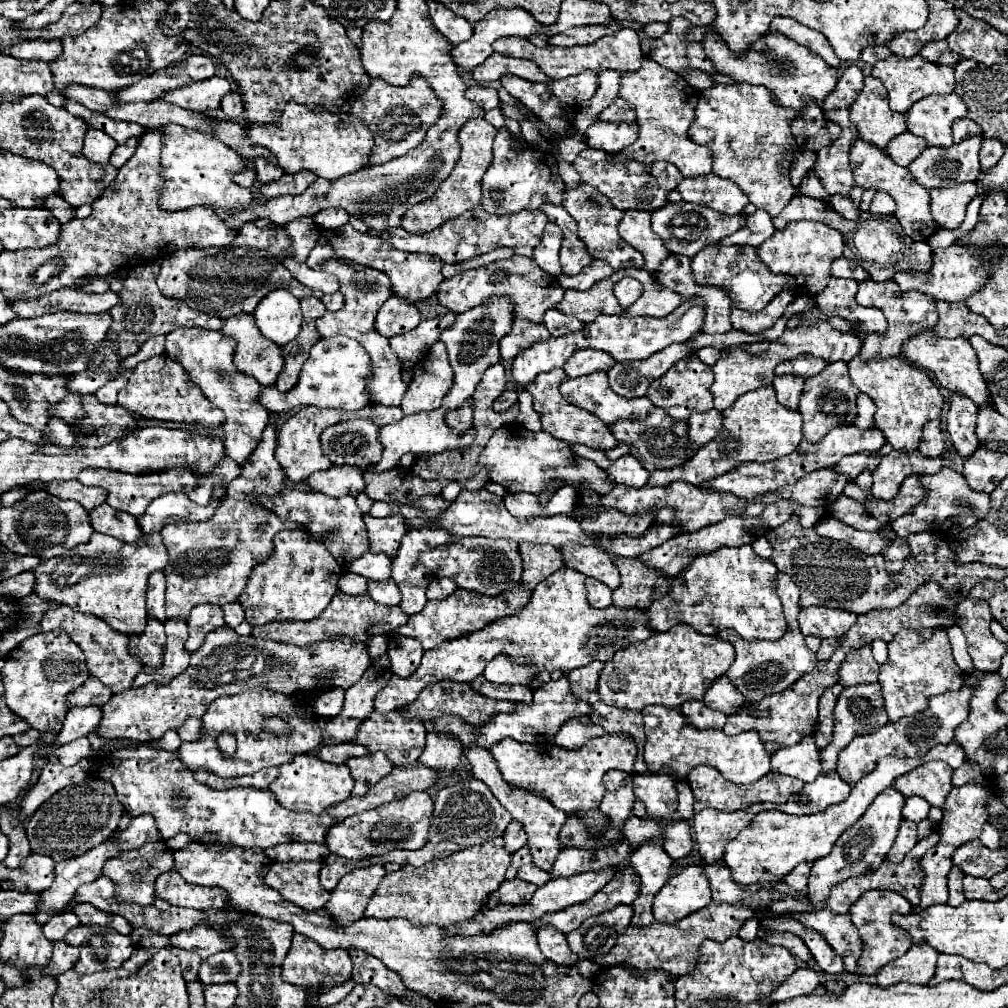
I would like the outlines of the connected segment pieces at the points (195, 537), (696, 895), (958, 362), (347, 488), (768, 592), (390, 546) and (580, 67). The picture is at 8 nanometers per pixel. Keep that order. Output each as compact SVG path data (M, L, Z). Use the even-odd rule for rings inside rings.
M269 413L269 425L263 431L263 437L255 451L249 455L241 467L241 475L229 483L227 493L217 507L215 515L203 523L169 523L161 529L163 541L169 549L171 565L167 565L167 617L183 617L199 603L225 605L237 601L251 569L263 561L273 549L273 537L281 529L303 529L299 523L279 521L267 509L253 509L247 505L247 493L279 493L285 483L281 465L275 461L275 429L277 419Z
M701 865L683 867L655 895L653 915L659 921L679 921L689 913L703 909L711 901L709 881Z
M933 329L927 333L921 333L919 337L913 337L911 341L907 341L903 345L901 355L905 359L909 359L911 363L917 363L919 367L935 373L935 379L951 393L959 393L963 397L969 397L975 405L987 405L991 403L991 395L987 389L987 383L979 371L977 365L977 357L975 351L971 349L969 341L959 337L959 339L943 339L943 341L935 341L935 333Z
M333 465L327 471L319 471L307 477L307 485L311 491L325 493L327 497L343 497L343 495L359 495L365 491L363 471L359 467L343 467Z
M751 545L739 549L719 549L711 555L695 557L695 561L679 573L671 593L661 597L647 609L655 631L669 631L683 623L701 635L715 635L723 629L735 629L743 639L775 639L783 635L781 601L773 589L777 567L769 559L753 553Z
M401 513L389 515L385 519L377 519L377 517L367 515L367 517L363 517L363 521L369 531L371 553L385 553L387 557L395 559L401 539L409 531L405 517Z
M621 29L613 35L607 35L591 45L581 45L581 47L535 47L531 45L531 41L523 39L523 37L515 37L511 39L511 57L517 57L517 59L529 59L533 63L539 65L539 69L547 75L547 77L553 77L553 79L565 79L565 77L571 77L571 75L577 75L585 69L593 71L593 73L601 73L605 69L613 69L613 71L619 71L619 73L633 73L639 69L641 61L643 61L643 51L641 51L641 45L639 45L639 37L637 37L637 31L633 29Z

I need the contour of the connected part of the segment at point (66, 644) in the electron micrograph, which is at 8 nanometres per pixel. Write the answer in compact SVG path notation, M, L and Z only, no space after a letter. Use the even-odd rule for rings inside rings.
M53 629L47 633L37 633L9 651L1 669L1 677L5 685L7 707L33 729L43 731L63 727L63 719L67 715L67 693L87 681L89 669L79 645L75 645L63 629Z

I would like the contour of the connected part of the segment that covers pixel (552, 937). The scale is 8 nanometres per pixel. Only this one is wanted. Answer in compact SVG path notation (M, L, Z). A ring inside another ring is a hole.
M547 925L547 927L539 929L537 939L539 939L539 947L541 947L543 955L549 961L555 961L557 965L575 965L579 961L579 957L575 957L575 953L569 949L567 937L563 933L559 933L555 927Z

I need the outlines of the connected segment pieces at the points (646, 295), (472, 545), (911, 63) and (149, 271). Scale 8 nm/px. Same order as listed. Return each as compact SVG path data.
M625 269L625 271L621 271L621 275L629 275L633 279L639 279L645 287L643 295L631 305L631 317L639 317L639 315L665 317L675 307L679 307L681 297L677 293L671 293L671 289L659 289L659 285L655 285L649 271L645 271L645 269Z
M463 537L455 545L443 545L443 549L431 549L421 553L423 565L427 565L437 577L453 579L459 587L489 597L497 597L507 589L513 589L521 581L523 561L515 541L487 539L487 537Z
M915 55L915 57L889 57L885 61L879 61L873 65L871 71L873 77L877 77L887 93L889 93L889 107L891 111L897 113L907 113L911 109L913 103L917 103L919 99L927 97L927 95L949 95L955 89L955 69L949 65L931 65L929 61L923 61L923 57Z
M159 258L154 262L143 263L129 269L129 279L125 279L123 283L123 289L119 293L119 303L109 311L113 317L111 333L115 333L119 341L123 341L123 345L119 345L119 353L123 353L123 357L127 357L127 351L129 355L139 351L139 347L151 335L165 335L167 331L175 331L179 327L201 327L213 331L219 331L223 327L223 319L207 317L207 313L195 313L183 301L171 301L159 293L155 281L160 271L159 265L162 263L163 259Z

